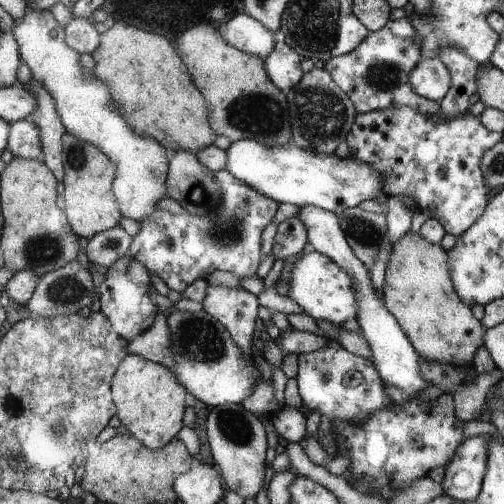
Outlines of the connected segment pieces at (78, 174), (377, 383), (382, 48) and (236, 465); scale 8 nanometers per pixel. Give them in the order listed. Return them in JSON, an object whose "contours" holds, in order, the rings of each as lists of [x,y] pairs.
{"contours":[[[[64,132],[62,136],[61,160],[64,177],[64,209],[69,216],[70,225],[77,236],[86,240],[118,225],[124,214],[117,204],[113,185],[117,176],[117,166],[96,145],[79,140],[71,133]]],[[[328,338],[326,346],[321,350],[298,355],[298,363],[296,381],[299,394],[303,405],[306,405],[311,413],[318,411],[318,414],[320,414],[320,427],[315,437],[320,446],[326,451],[328,458],[337,457],[339,454],[337,426],[335,423],[347,423],[352,429],[360,429],[363,425],[365,428],[365,424],[373,416],[373,412],[384,411],[395,404],[388,395],[387,386],[377,372],[375,365],[366,358],[355,356],[348,350],[344,350],[337,340]]],[[[407,17],[390,21],[380,31],[370,34],[358,49],[328,60],[322,64],[322,68],[329,72],[336,85],[350,98],[359,114],[405,105],[433,115],[438,110],[439,102],[418,96],[409,84],[410,72],[422,59],[416,34],[416,28]]],[[[225,403],[213,407],[208,414],[206,428],[208,444],[212,451],[215,465],[221,469],[222,479],[226,482],[226,489],[235,492],[243,499],[256,498],[264,486],[264,462],[266,462],[266,432],[260,424],[260,419],[253,413],[235,403]]]]}

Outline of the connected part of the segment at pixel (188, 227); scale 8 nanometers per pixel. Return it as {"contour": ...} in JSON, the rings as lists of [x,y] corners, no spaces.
{"contour":[[[225,169],[214,172],[218,187],[221,189],[219,204],[208,213],[171,214],[158,209],[151,216],[140,220],[139,231],[132,236],[127,256],[142,263],[150,275],[161,278],[170,290],[182,293],[190,284],[199,279],[207,280],[216,270],[231,272],[238,279],[253,277],[264,261],[262,258],[262,232],[278,212],[278,202],[256,192],[248,185],[237,180]]]}

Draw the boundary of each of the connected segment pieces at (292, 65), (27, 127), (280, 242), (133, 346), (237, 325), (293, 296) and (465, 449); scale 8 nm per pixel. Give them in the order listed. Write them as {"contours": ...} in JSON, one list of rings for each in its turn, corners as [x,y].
{"contours":[[[[280,37],[274,51],[264,60],[273,84],[284,94],[297,87],[301,83],[302,76],[305,76],[300,68],[300,62],[303,62],[300,60],[300,54]]],[[[20,120],[11,126],[9,148],[20,159],[45,160],[41,150],[40,129],[30,120]]],[[[290,218],[279,224],[272,253],[275,259],[301,254],[309,244],[309,230],[298,218]]],[[[159,312],[150,328],[127,344],[127,355],[140,356],[155,364],[173,368],[173,352],[170,349],[170,332],[166,314]]],[[[207,284],[203,310],[221,322],[241,350],[242,357],[252,365],[252,338],[256,335],[258,302],[256,296],[245,289],[230,289]]],[[[317,251],[302,253],[293,265],[287,296],[302,308],[303,314],[309,315],[314,321],[324,320],[336,326],[343,325],[349,318],[357,317],[357,292],[349,274]]],[[[485,436],[464,440],[444,466],[444,495],[462,501],[476,501],[481,495],[489,456]]]]}

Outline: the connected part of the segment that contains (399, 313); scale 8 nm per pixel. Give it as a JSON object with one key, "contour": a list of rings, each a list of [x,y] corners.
{"contour":[[[409,232],[400,238],[393,247],[385,275],[382,296],[386,306],[405,330],[409,340],[420,354],[421,359],[440,365],[453,365],[461,368],[473,365],[478,350],[485,344],[486,329],[474,317],[470,304],[462,300],[451,276],[449,254],[441,245],[432,245],[419,234]]]}

